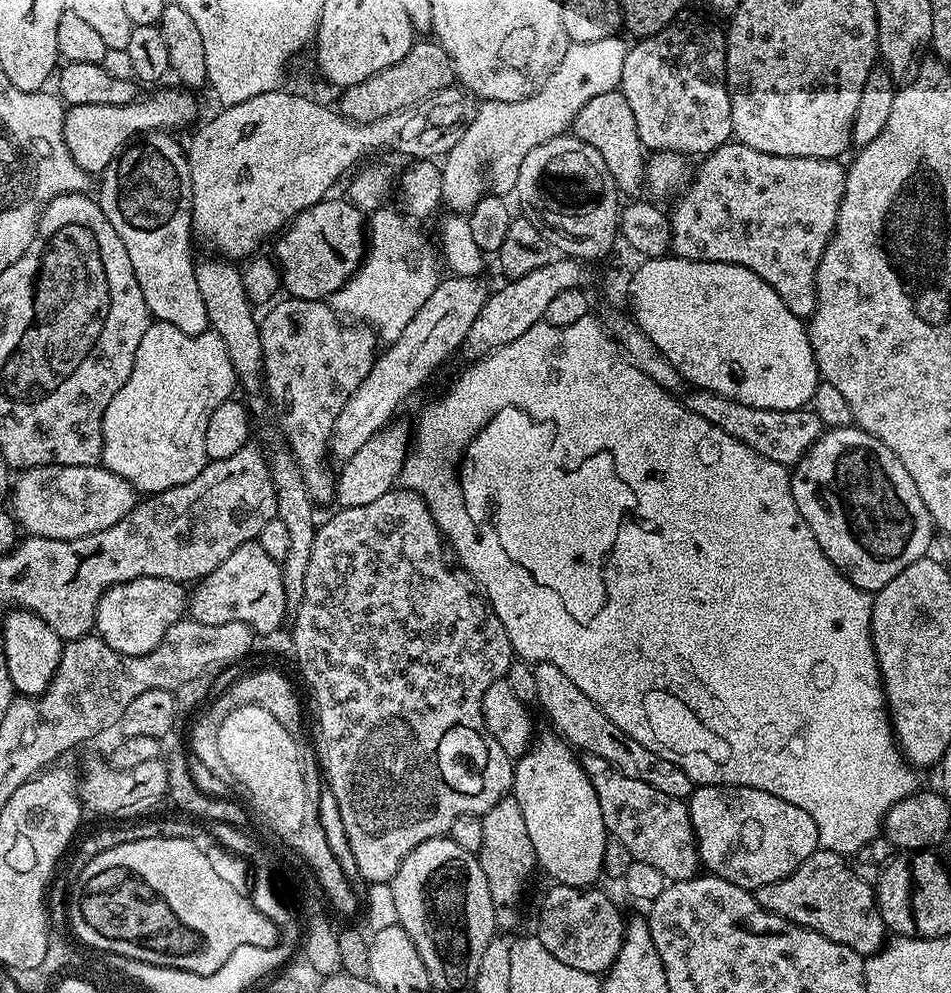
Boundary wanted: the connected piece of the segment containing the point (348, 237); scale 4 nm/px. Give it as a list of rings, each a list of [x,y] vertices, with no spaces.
[[[325,198],[302,210],[288,223],[288,227],[275,237],[274,259],[280,269],[282,288],[297,300],[324,300],[330,298],[360,268],[366,255],[366,216],[351,200]]]

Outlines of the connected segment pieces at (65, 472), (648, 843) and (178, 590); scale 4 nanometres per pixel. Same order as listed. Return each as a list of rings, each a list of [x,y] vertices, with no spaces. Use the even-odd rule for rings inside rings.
[[[99,463],[86,466],[51,464],[41,468],[23,469],[17,476],[20,477],[17,480],[15,477],[10,488],[10,511],[16,517],[17,525],[29,536],[73,540],[86,534],[94,534],[98,530],[110,530],[114,522],[122,522],[122,518],[126,518],[126,514],[130,514],[130,510],[138,503],[138,493],[132,484],[118,478],[118,474]]]
[[[585,755],[582,763],[590,778],[590,786],[594,786],[594,794],[598,794],[604,828],[609,837],[626,846],[633,860],[656,867],[668,882],[691,880],[701,871],[696,835],[685,801],[670,798],[670,794],[662,794],[662,790],[638,782],[638,778],[626,778],[626,774],[610,766],[606,758]]]
[[[134,578],[107,588],[96,607],[95,635],[114,650],[131,656],[150,654],[162,642],[166,630],[186,612],[186,588],[166,578]]]

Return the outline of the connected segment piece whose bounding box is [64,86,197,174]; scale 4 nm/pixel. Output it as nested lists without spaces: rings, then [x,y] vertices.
[[[161,87],[156,90],[161,92],[156,92],[145,100],[137,98],[126,106],[69,107],[64,114],[64,141],[66,150],[70,150],[70,158],[74,158],[74,162],[83,172],[100,174],[133,140],[146,132],[176,130],[172,128],[191,129],[197,123],[196,100],[192,97],[195,95],[183,87],[171,87]]]

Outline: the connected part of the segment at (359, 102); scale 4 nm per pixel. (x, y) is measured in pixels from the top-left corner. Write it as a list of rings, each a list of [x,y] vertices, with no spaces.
[[[420,38],[413,43],[406,58],[402,58],[402,62],[394,62],[394,66],[386,66],[386,70],[378,70],[378,74],[370,74],[366,82],[358,82],[343,89],[339,93],[338,111],[347,120],[369,124],[378,118],[386,118],[386,114],[406,110],[430,98],[438,90],[451,88],[455,84],[456,75],[454,66],[450,62],[450,54],[446,54],[446,50],[442,50],[442,46],[437,44],[435,39]]]

